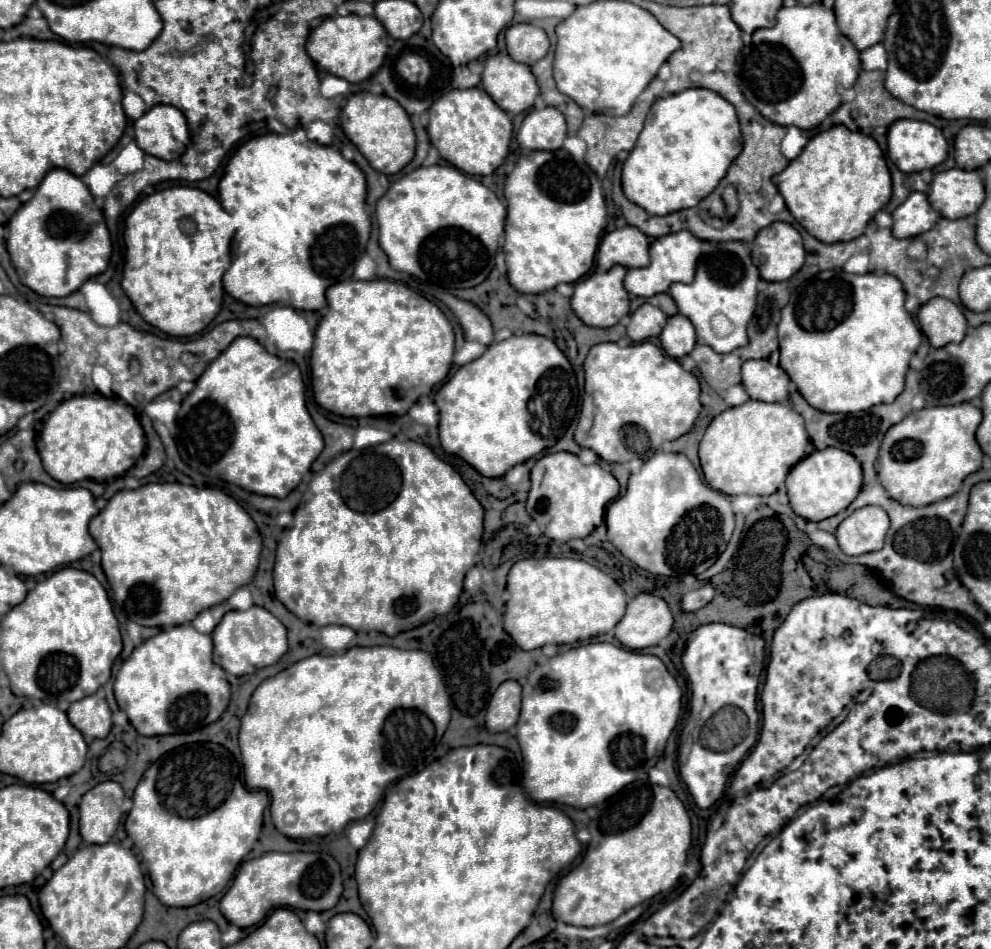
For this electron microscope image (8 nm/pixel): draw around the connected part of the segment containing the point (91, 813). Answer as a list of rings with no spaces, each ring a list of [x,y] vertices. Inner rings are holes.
[[[105,781],[87,791],[81,799],[79,813],[81,813],[81,837],[87,843],[107,843],[119,821],[121,821],[121,805],[125,793],[119,783]]]

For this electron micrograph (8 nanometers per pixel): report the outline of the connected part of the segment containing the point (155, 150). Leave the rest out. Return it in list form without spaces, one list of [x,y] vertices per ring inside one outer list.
[[[155,105],[133,123],[135,143],[163,161],[179,159],[191,140],[185,115],[173,105]]]

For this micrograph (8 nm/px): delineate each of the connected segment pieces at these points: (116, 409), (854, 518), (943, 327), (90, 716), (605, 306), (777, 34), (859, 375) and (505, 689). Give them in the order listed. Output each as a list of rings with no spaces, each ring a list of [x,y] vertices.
[[[81,395],[63,401],[49,415],[39,437],[39,453],[45,471],[65,485],[77,483],[81,479],[103,483],[107,479],[121,477],[143,455],[143,449],[143,427],[133,409],[103,395]]]
[[[861,507],[853,511],[835,531],[839,547],[845,555],[863,555],[879,551],[885,543],[889,517],[881,507]]]
[[[933,297],[917,313],[919,325],[933,347],[959,343],[967,331],[967,319],[961,309],[943,297]]]
[[[87,695],[81,701],[71,703],[69,721],[85,735],[93,739],[105,739],[111,731],[111,709],[99,695]]]
[[[617,265],[617,267],[611,267],[609,271],[587,275],[585,279],[575,283],[575,293],[571,297],[571,307],[585,325],[613,327],[621,321],[621,317],[625,317],[629,313],[629,293],[623,287],[625,273],[627,273],[627,269]]]
[[[821,3],[815,5],[795,5],[781,7],[777,13],[777,23],[771,29],[757,29],[753,33],[753,51],[749,61],[745,63],[741,75],[741,91],[745,99],[769,121],[789,127],[795,125],[799,129],[815,129],[827,115],[831,115],[841,105],[839,89],[849,89],[855,85],[857,75],[861,71],[859,51],[841,35],[835,25],[835,13]]]
[[[821,271],[801,283],[781,309],[777,327],[781,367],[797,385],[805,401],[825,413],[857,413],[877,403],[893,403],[903,391],[909,359],[921,345],[921,331],[905,309],[905,291],[889,273],[851,275],[845,271]]]
[[[503,681],[487,704],[485,727],[493,733],[507,731],[517,723],[519,709],[521,709],[521,685],[517,681]]]

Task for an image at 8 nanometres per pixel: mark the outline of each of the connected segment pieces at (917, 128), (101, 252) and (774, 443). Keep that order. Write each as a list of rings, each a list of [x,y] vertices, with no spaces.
[[[899,119],[887,135],[889,159],[905,173],[933,169],[947,157],[947,139],[927,121]]]
[[[53,169],[37,187],[33,199],[23,203],[9,221],[7,251],[17,269],[19,281],[43,297],[67,297],[87,279],[105,271],[111,255],[111,239],[101,211],[93,207],[93,195],[81,179],[65,169]]]
[[[749,399],[717,415],[699,443],[705,481],[725,495],[773,495],[793,465],[805,457],[809,443],[803,419],[789,405]]]

